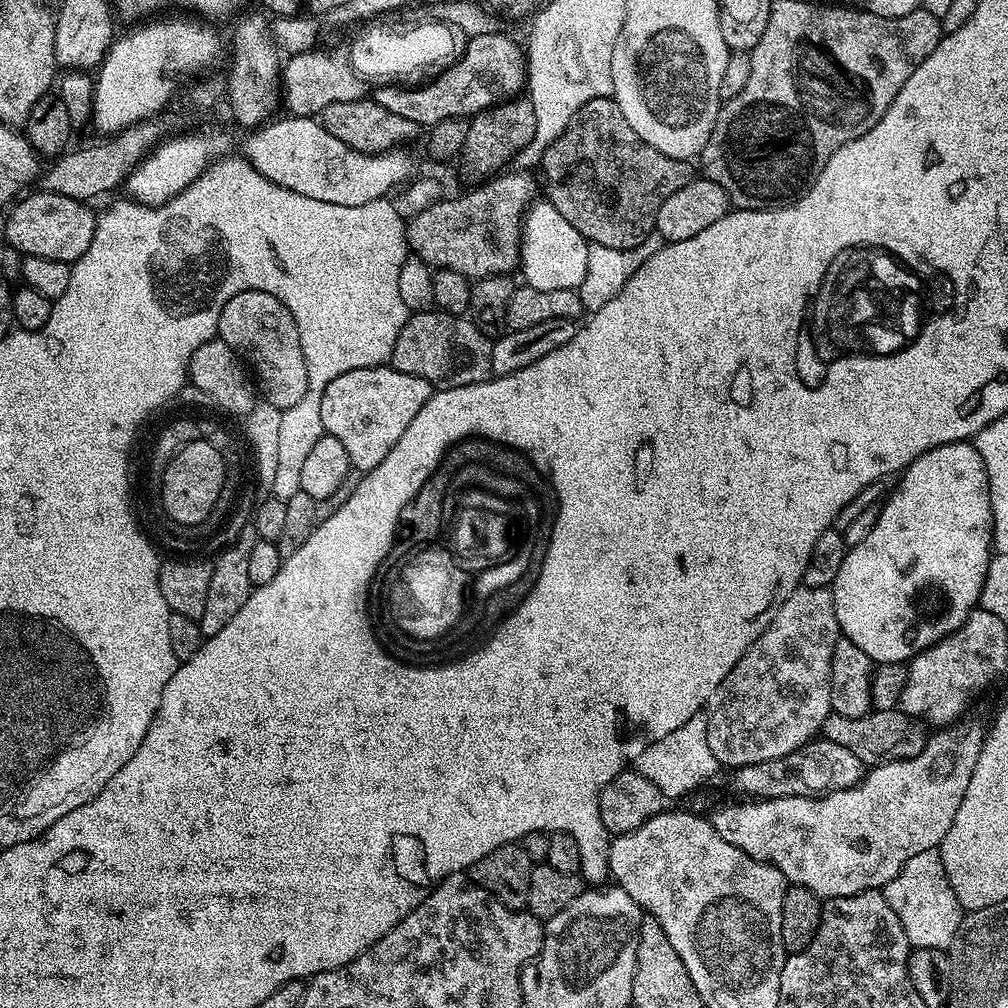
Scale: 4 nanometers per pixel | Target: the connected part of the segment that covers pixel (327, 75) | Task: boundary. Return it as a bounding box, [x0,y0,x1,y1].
[282,51,370,118]

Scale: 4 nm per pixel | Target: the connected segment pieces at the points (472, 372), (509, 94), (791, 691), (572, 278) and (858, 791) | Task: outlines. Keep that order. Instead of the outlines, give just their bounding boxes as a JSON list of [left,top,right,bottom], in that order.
[[390,310,493,389],[374,31,526,126],[708,588,841,769],[518,198,589,290],[711,718,986,900]]

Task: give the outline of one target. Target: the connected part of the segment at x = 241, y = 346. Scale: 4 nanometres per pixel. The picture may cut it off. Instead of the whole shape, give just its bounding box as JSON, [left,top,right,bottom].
[216,290,308,410]

